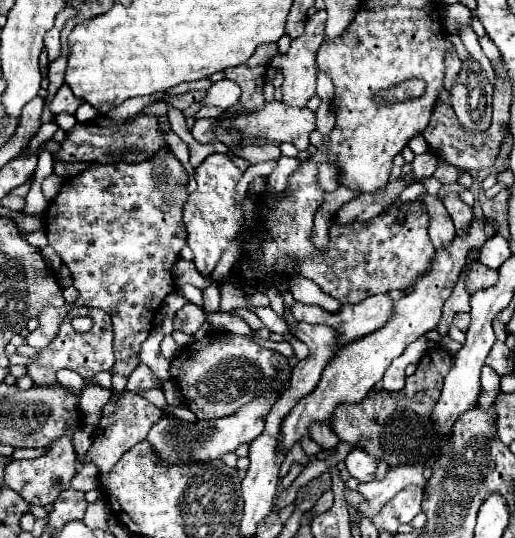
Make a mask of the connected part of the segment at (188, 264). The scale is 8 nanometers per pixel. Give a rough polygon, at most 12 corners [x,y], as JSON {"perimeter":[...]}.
{"perimeter":[[179,259],[173,267],[177,287],[191,283],[199,289],[211,283],[193,261]]}

